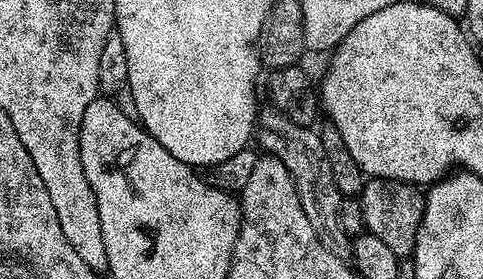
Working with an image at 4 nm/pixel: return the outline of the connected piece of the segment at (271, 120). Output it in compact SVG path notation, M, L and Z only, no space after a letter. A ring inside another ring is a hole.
M263 110L256 124L256 143L267 155L274 155L292 173L292 181L296 185L296 193L300 197L300 206L312 229L316 229L316 237L336 253L336 257L349 260L352 255L352 237L341 224L341 206L344 196L336 189L336 180L332 178L332 168L328 166L328 157L324 157L324 145L320 141L317 130L313 126L301 127L296 121L289 119L282 111Z

